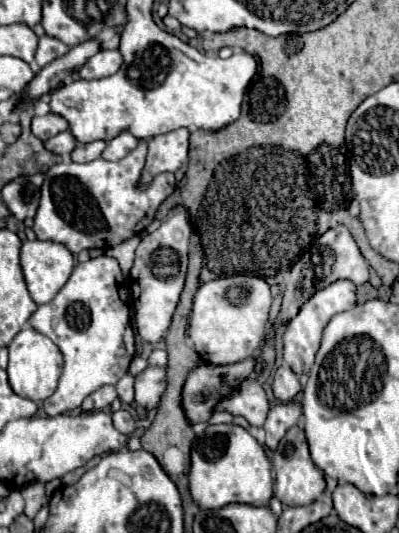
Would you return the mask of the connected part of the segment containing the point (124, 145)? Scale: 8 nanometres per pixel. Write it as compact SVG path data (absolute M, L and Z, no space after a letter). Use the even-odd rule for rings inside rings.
M123 131L121 135L117 135L115 139L111 139L109 143L107 143L107 147L105 147L105 151L103 151L103 159L107 159L107 161L119 161L119 159L123 159L129 151L133 151L135 147L137 147L137 139L131 135L131 133L127 133L127 131Z

